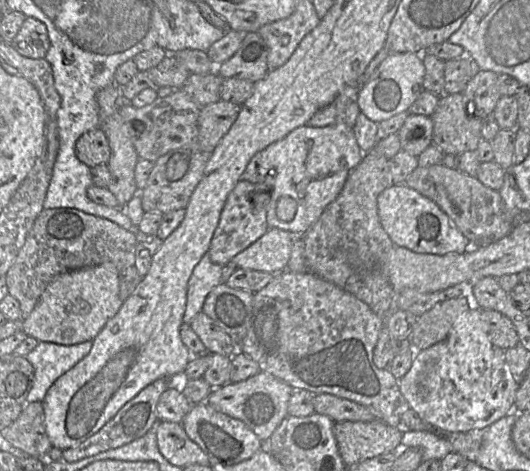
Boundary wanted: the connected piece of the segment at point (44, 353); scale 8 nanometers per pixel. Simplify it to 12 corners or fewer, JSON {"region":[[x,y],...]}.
{"region":[[39,341],[25,356],[34,368],[26,401],[42,402],[52,384],[83,359],[92,341]]}

